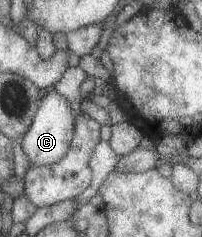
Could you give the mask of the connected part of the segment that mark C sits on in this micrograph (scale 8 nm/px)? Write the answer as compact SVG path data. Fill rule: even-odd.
M54 88L44 91L38 111L33 117L30 129L20 139L22 149L29 159L29 165L51 166L58 163L68 153L75 134L74 115L70 102Z

